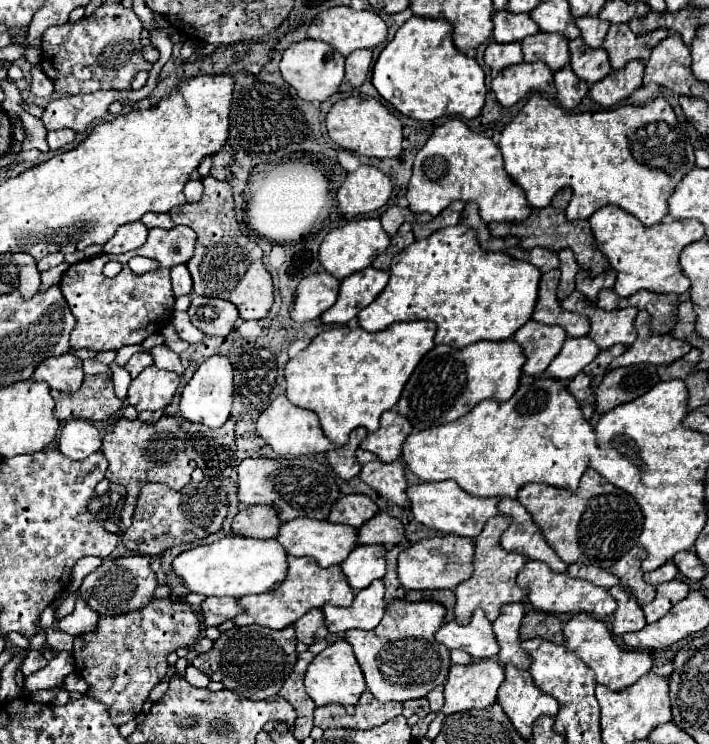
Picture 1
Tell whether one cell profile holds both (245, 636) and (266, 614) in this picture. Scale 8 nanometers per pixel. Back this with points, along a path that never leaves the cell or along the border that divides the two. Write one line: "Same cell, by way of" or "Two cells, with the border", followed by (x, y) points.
Two cells, with the border (236, 626), (260, 625), (263, 627), (269, 627), (269, 629), (274, 630), (281, 630), (286, 629), (290, 626), (294, 626)

